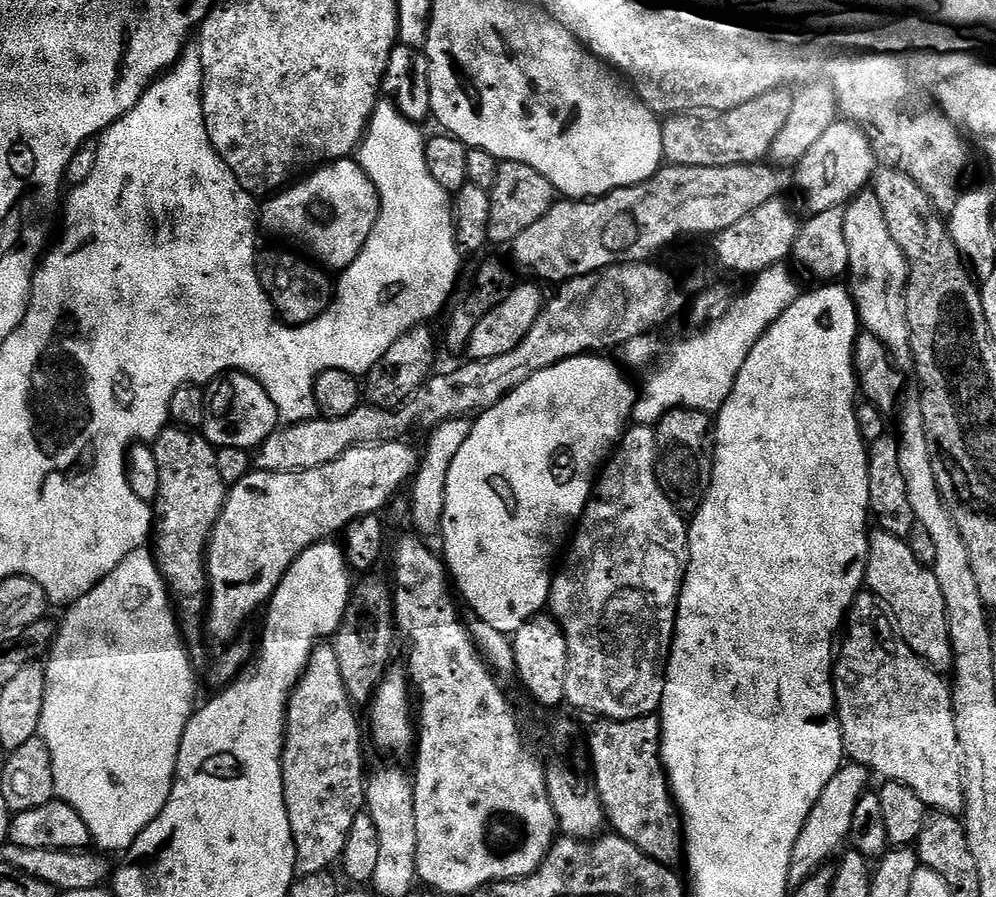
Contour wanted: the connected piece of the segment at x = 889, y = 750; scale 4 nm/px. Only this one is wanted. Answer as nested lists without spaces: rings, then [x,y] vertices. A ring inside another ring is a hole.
[[[861,591],[856,597],[848,611],[843,636],[834,660],[832,683],[836,690],[836,716],[840,719],[847,759],[853,764],[866,766],[869,773],[876,775],[877,772],[884,776],[880,778],[885,781],[893,780],[910,786],[910,790],[914,790],[930,810],[963,813],[962,757],[949,681],[912,653],[904,637],[898,634],[886,602],[870,591]]]

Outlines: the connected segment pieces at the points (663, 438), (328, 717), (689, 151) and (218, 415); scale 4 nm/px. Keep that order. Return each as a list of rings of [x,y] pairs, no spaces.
[[[676,408],[667,412],[655,425],[656,477],[660,488],[681,514],[694,514],[712,484],[712,467],[716,464],[714,420],[707,412]]]
[[[328,642],[317,643],[316,649],[310,654],[306,662],[306,670],[300,676],[288,698],[288,711],[284,714],[284,753],[282,754],[282,782],[284,783],[284,801],[286,814],[290,818],[292,841],[296,847],[296,871],[300,876],[318,874],[331,869],[339,861],[346,850],[346,838],[350,838],[350,826],[354,826],[354,818],[358,818],[366,808],[366,771],[364,772],[364,744],[360,741],[360,724],[356,721],[357,709],[346,694],[342,682],[342,670],[338,667],[338,654],[335,647]]]
[[[777,90],[762,94],[762,98],[754,98],[754,102],[748,102],[746,106],[711,118],[701,118],[696,114],[671,116],[662,124],[665,161],[671,166],[699,168],[729,168],[739,164],[761,163],[771,153],[778,134],[782,134],[786,118],[790,118],[792,98],[791,91]]]
[[[226,372],[222,376],[217,376],[207,385],[204,397],[206,418],[202,434],[208,443],[216,448],[255,450],[278,427],[276,407],[274,402],[270,402],[270,394],[266,394],[259,382],[247,376],[245,372]]]

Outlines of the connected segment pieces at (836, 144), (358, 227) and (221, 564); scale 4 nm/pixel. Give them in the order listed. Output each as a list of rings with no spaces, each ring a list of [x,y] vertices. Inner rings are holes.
[[[837,122],[810,146],[798,165],[794,184],[800,187],[800,196],[809,208],[808,212],[819,214],[843,209],[873,183],[878,172],[878,161],[872,152],[872,143],[860,128],[847,122]]]
[[[349,158],[321,166],[295,186],[285,187],[265,199],[258,208],[258,224],[270,235],[297,244],[301,253],[309,252],[304,254],[317,265],[343,270],[351,266],[362,246],[366,246],[366,238],[370,238],[379,213],[380,195],[359,163]]]
[[[395,440],[394,442],[386,442],[382,446],[366,446],[365,448],[351,448],[346,450],[346,454],[342,454],[338,458],[334,458],[334,462],[326,462],[326,466],[314,466],[314,470],[302,470],[301,472],[291,472],[290,474],[278,474],[277,472],[262,472],[253,470],[248,473],[246,478],[242,478],[242,482],[231,485],[228,489],[228,501],[224,503],[222,514],[218,518],[218,522],[212,531],[212,537],[208,539],[208,547],[206,549],[206,567],[208,570],[208,607],[206,609],[206,632],[213,636],[220,643],[220,646],[227,645],[229,642],[237,639],[236,631],[255,614],[256,611],[263,609],[268,601],[278,590],[278,586],[282,582],[282,578],[286,574],[286,570],[290,570],[290,566],[297,558],[300,557],[305,550],[312,544],[318,544],[327,541],[335,534],[343,533],[352,521],[362,518],[363,516],[375,516],[383,513],[391,505],[392,501],[397,499],[400,487],[407,485],[409,481],[415,477],[416,469],[420,467],[422,459],[419,451],[408,445],[404,440]]]

